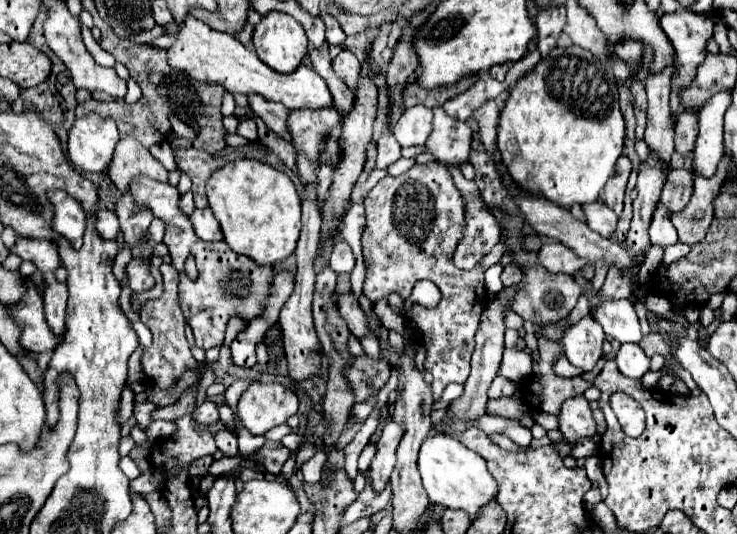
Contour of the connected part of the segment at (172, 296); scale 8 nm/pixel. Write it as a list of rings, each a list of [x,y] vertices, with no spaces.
[[[161,264],[159,266],[161,278],[163,278],[163,294],[155,300],[147,300],[141,310],[139,310],[139,320],[151,330],[153,334],[153,344],[143,352],[141,364],[145,370],[145,376],[161,390],[167,390],[177,384],[181,374],[187,368],[193,368],[197,360],[191,356],[189,342],[185,338],[185,318],[179,306],[179,294],[177,294],[177,284],[179,284],[179,272],[171,264]]]

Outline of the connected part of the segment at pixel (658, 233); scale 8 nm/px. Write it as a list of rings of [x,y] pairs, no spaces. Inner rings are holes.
[[[661,202],[657,204],[653,212],[653,220],[649,226],[649,238],[651,238],[651,244],[661,246],[661,248],[667,248],[669,244],[677,244],[677,230],[671,222],[671,210],[663,206]]]

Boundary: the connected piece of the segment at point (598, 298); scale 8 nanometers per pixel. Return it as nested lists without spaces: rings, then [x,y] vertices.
[[[575,274],[575,282],[583,288],[583,294],[589,298],[589,308],[595,320],[603,326],[603,332],[619,342],[639,342],[643,338],[639,328],[639,318],[629,300],[603,298],[601,290],[591,286],[591,280]]]

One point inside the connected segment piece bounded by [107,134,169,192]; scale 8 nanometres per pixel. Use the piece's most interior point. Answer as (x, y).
(131, 158)

